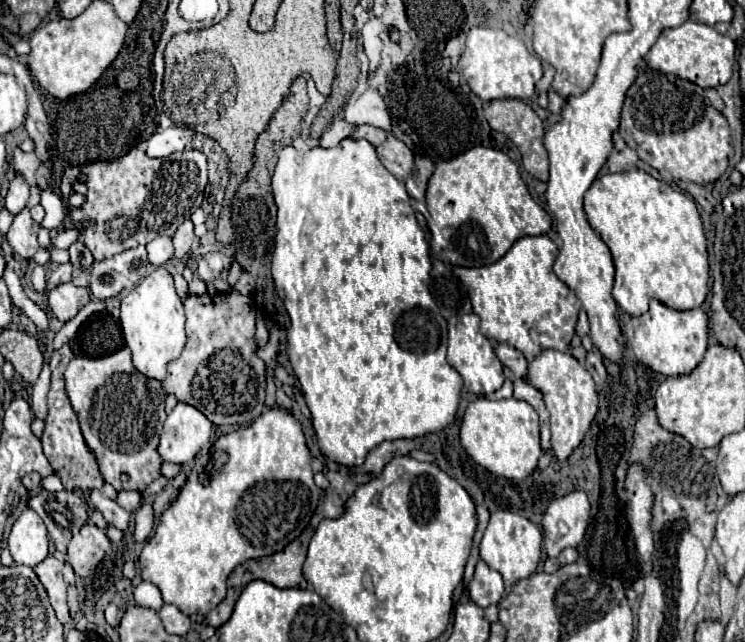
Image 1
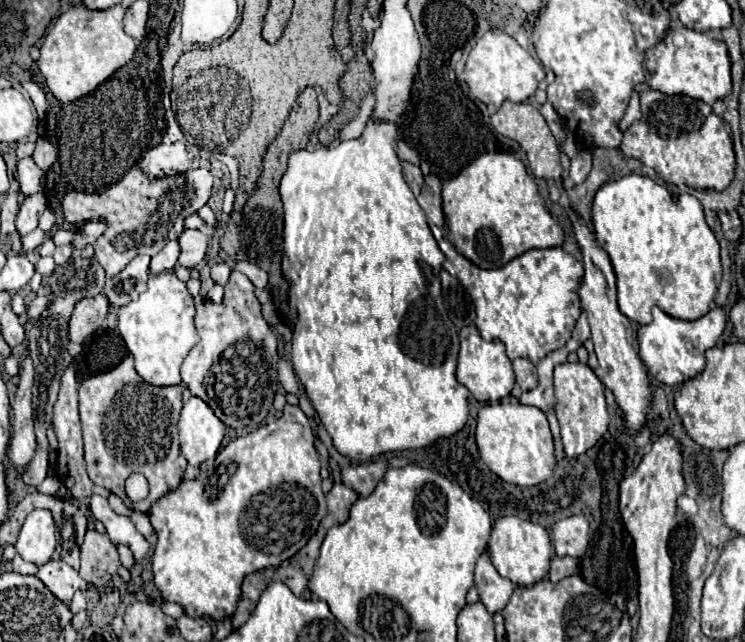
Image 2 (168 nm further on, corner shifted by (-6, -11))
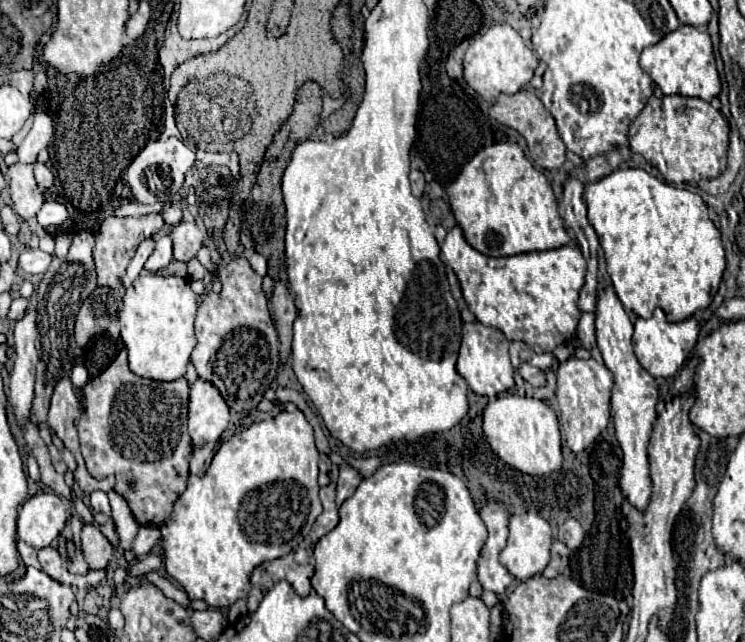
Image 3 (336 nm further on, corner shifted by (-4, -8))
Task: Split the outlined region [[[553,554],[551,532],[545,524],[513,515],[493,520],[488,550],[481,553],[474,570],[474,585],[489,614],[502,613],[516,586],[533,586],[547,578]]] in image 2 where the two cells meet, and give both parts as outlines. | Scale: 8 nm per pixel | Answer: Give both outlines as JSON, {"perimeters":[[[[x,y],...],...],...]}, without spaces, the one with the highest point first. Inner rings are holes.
{"perimeters":[[[[513,515],[493,520],[488,549],[497,572],[516,586],[523,587],[533,586],[536,582],[547,578],[554,554],[551,532],[546,529],[545,524],[522,520]]],[[[488,550],[481,553],[474,570],[474,585],[479,593],[480,602],[483,602],[489,614],[503,611],[513,595],[516,585],[508,578],[501,576],[491,562],[491,553]]]]}

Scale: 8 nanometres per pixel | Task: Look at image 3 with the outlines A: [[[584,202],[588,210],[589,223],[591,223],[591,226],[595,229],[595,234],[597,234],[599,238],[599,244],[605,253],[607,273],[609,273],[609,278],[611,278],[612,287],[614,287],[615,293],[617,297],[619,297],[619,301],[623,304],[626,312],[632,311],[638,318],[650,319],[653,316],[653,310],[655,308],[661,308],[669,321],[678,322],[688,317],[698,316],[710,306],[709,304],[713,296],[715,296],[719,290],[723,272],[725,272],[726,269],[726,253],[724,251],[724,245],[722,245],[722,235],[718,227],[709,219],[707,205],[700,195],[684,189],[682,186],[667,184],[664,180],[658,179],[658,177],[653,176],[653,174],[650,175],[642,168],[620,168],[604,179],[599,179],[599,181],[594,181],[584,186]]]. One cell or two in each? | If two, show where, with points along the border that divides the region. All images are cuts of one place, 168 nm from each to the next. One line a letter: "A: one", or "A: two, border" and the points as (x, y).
A: one

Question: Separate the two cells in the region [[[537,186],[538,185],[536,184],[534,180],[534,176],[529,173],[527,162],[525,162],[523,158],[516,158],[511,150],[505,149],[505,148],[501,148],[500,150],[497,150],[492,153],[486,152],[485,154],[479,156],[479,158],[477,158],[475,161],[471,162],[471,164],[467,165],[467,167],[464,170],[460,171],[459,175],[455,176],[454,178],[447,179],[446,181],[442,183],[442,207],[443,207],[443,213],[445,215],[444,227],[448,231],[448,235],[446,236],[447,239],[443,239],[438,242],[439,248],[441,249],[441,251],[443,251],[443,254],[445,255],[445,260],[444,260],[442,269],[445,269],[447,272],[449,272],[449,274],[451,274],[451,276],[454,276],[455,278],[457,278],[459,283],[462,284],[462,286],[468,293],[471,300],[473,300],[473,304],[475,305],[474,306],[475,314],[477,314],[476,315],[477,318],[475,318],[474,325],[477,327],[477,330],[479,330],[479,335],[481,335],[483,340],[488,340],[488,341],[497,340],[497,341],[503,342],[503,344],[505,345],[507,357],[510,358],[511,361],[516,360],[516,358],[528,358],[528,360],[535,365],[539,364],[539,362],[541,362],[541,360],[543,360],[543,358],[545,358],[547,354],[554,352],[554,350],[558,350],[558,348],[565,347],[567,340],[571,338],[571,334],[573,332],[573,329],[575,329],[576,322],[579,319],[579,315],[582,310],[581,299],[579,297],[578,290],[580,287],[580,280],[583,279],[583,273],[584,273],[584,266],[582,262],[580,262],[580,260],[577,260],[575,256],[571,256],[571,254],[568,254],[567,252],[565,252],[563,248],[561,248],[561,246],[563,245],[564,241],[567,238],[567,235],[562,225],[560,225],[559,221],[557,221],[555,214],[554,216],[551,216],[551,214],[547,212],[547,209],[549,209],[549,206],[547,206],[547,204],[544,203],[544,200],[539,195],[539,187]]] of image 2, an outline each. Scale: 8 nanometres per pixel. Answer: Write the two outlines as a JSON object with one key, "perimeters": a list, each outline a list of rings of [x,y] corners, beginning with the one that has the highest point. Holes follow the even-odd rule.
{"perimeters":[[[[501,148],[492,153],[485,153],[454,178],[442,183],[442,207],[445,215],[446,236],[455,249],[471,263],[480,268],[501,268],[513,258],[533,249],[561,247],[567,238],[562,225],[554,214],[551,216],[546,203],[539,195],[539,187],[534,176],[529,173],[527,162],[516,158],[511,150]]],[[[449,239],[440,240],[438,246],[445,255],[442,269],[457,278],[473,300],[477,314],[474,325],[483,340],[501,341],[511,361],[516,358],[528,358],[535,365],[539,364],[547,354],[565,347],[582,310],[578,290],[580,280],[583,279],[584,266],[575,256],[571,256],[561,247],[533,249],[513,258],[501,268],[484,269],[460,254]]]]}

